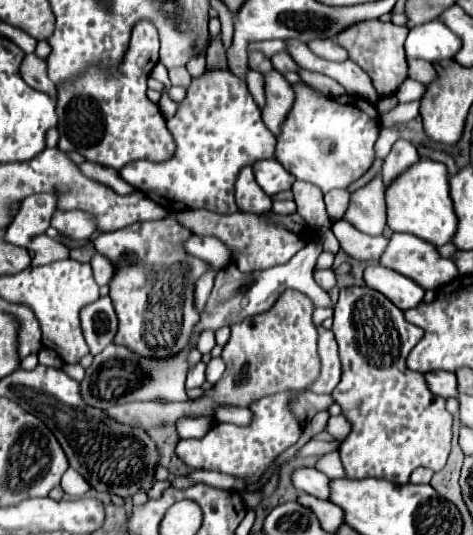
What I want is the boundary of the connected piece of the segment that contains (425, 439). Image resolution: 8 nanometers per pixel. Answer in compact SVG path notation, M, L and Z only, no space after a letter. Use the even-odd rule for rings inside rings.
M368 286L342 288L334 310L332 332L342 358L342 380L332 396L342 406L342 414L352 422L350 436L338 448L348 478L382 478L394 484L406 484L410 474L420 466L434 472L442 470L450 454L452 414L446 412L446 400L430 392L424 374L406 368L406 356L422 340L424 330L410 324L400 308Z

